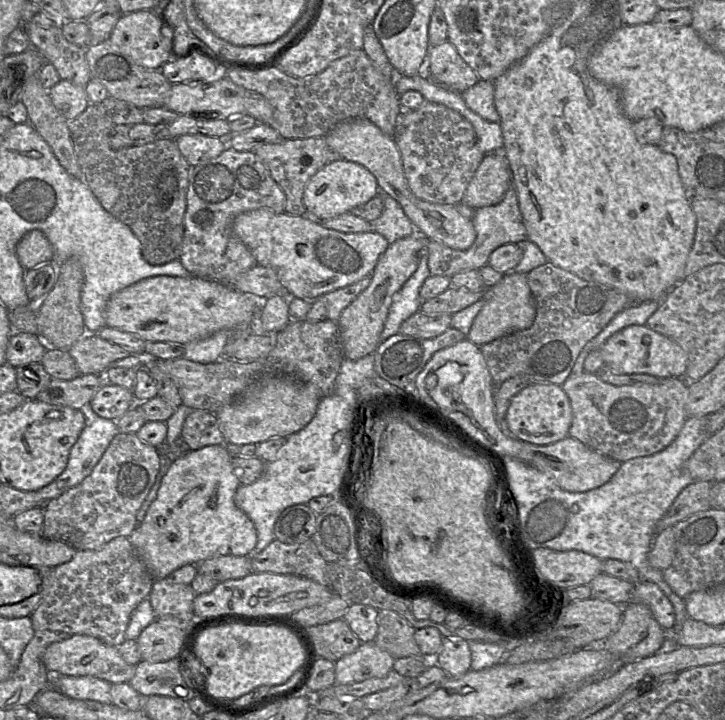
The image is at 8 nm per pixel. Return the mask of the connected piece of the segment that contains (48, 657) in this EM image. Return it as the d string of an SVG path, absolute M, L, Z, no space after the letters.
M74 635L52 643L43 654L43 663L51 675L92 676L110 684L129 683L136 671L136 666L126 663L116 647L87 635Z

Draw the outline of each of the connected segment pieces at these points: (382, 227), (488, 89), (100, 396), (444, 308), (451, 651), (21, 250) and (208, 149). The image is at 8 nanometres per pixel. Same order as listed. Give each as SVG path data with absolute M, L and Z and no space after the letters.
M383 194L383 199L384 209L381 216L370 222L372 231L385 237L389 244L417 233L400 204L389 195Z
M479 80L461 93L466 106L485 120L499 122L500 116L494 105L494 81Z
M111 383L103 385L90 401L98 416L115 421L136 403L132 390Z
M465 287L451 288L437 296L422 301L420 311L425 314L454 314L483 297L484 292L474 292Z
M443 638L442 647L430 662L436 663L449 677L459 677L471 670L469 642L459 638Z
M38 229L28 231L16 245L16 256L25 270L53 262L54 250L46 235Z
M202 134L181 135L175 141L191 167L219 156L227 148L225 139Z

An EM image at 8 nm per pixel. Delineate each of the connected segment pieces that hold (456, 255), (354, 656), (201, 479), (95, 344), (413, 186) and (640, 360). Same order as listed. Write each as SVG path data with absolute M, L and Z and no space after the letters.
M510 187L503 199L491 206L473 210L471 220L476 232L473 244L466 250L457 250L437 241L426 239L425 247L428 251L428 267L430 275L452 277L454 274L472 269L479 270L488 263L493 250L503 244L521 244L527 239L526 228L518 206L516 190Z
M374 642L361 643L352 653L335 662L335 683L352 684L383 677L392 669L395 658Z
M225 444L208 445L189 451L167 468L144 520L128 537L154 581L165 579L182 566L197 565L216 555L252 555L257 544L257 530L251 519L234 502L235 492L240 486L233 471L234 449L237 448L229 448Z
M87 333L68 350L80 374L100 374L106 372L110 364L130 355L126 349L105 340L97 333Z
M426 100L415 109L402 110L393 139L399 149L410 190L416 197L436 204L458 206L485 156L467 119L442 104Z
M632 325L616 332L606 340L599 351L604 365L616 373L648 374L659 379L684 379L688 362L687 353L681 346L646 325Z

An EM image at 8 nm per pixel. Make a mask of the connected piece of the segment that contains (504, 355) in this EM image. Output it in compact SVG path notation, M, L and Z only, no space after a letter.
M551 262L532 269L526 276L536 305L533 324L480 346L495 387L515 376L526 378L528 383L562 385L583 347L617 313L635 303L615 288L586 281Z

